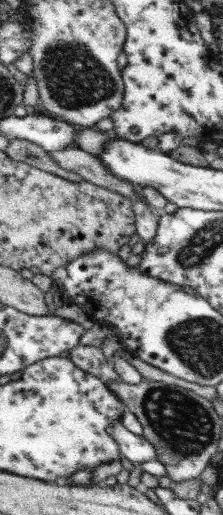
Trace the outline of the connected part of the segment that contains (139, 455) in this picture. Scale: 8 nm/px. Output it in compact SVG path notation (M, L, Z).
M119 417L113 424L107 427L107 432L112 436L112 439L118 444L121 457L126 457L135 465L141 465L144 461L152 461L155 457L155 449L143 435L139 436L127 427L122 425Z

